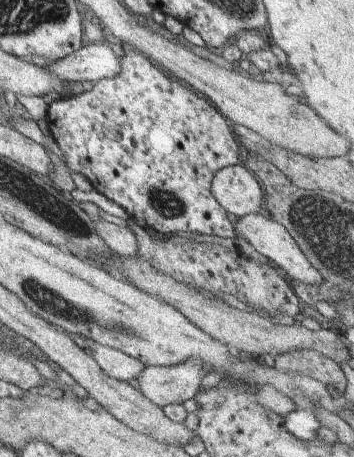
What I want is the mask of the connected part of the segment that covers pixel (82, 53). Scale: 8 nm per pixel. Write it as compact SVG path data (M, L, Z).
M85 42L77 51L44 68L65 82L89 80L96 84L119 71L119 51L109 43Z

